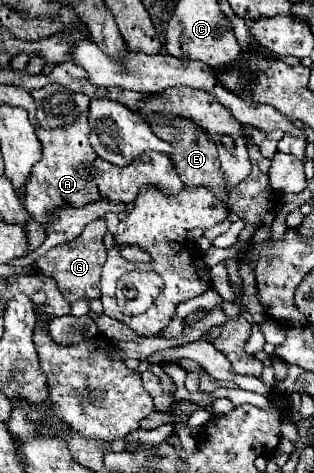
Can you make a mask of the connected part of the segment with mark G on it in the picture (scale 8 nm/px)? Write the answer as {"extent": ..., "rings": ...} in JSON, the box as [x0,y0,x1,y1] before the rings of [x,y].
{"extent":[35,218,107,302],"rings":[[[99,218],[91,224],[85,226],[85,230],[81,232],[79,238],[75,238],[73,242],[61,244],[51,248],[45,256],[41,256],[35,266],[41,270],[43,276],[55,278],[59,290],[65,294],[65,298],[69,302],[75,302],[79,298],[97,298],[101,296],[99,292],[99,278],[101,278],[101,266],[105,264],[107,258],[107,248],[103,244],[103,234],[107,231],[107,225],[104,218]]]}

